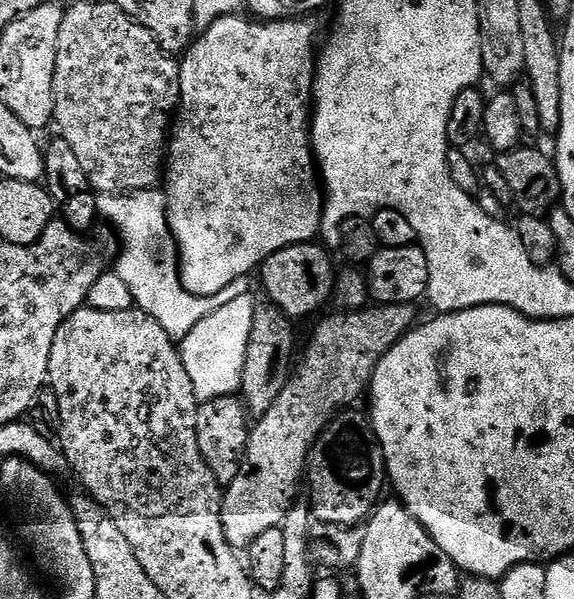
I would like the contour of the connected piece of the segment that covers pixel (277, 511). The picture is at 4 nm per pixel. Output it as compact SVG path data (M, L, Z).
M377 304L356 310L345 310L342 316L329 316L317 324L317 329L309 336L309 345L305 348L305 357L296 365L290 375L287 386L283 386L283 394L275 398L275 406L267 410L252 425L247 454L241 463L235 482L224 489L221 497L221 517L223 518L223 534L227 534L229 545L238 550L248 549L249 545L259 538L259 534L267 534L267 530L280 528L285 521L285 515L298 499L297 487L302 487L307 476L309 454L313 444L321 437L325 427L338 412L348 409L357 399L366 395L367 389L373 383L375 366L409 333L410 328L418 323L418 309L412 304Z

